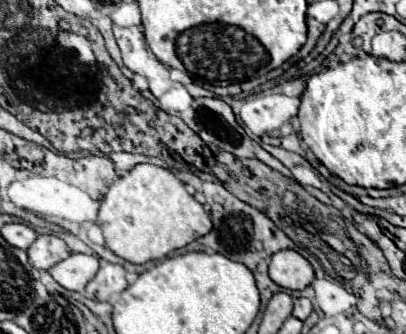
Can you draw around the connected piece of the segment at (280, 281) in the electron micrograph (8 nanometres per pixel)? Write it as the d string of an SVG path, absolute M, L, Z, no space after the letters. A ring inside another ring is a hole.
M285 249L271 257L269 277L283 289L305 289L315 279L311 263L297 251Z

